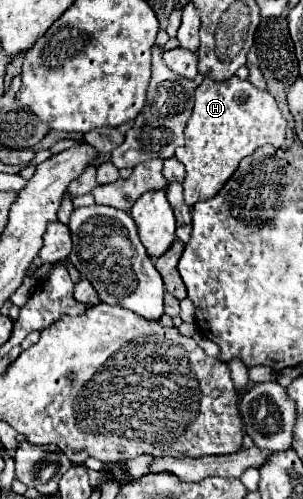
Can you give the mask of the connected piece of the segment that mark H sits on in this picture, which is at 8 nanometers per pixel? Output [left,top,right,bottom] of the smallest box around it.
[175,75,287,207]

